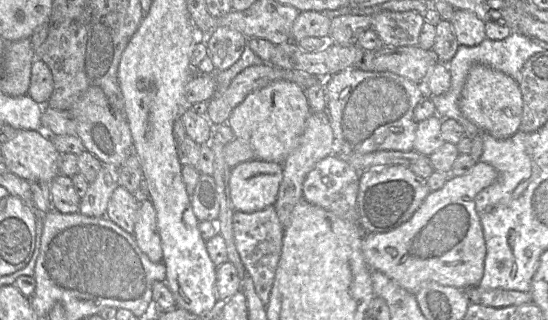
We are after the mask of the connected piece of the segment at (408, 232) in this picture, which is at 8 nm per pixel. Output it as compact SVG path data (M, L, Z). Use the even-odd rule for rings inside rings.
M478 161L463 176L448 176L445 185L440 190L430 192L408 221L384 236L366 238L363 262L367 269L393 280L413 295L428 283L437 283L461 290L477 287L484 273L486 245L475 207L475 197L480 191L493 184L497 178L496 169L481 161Z

